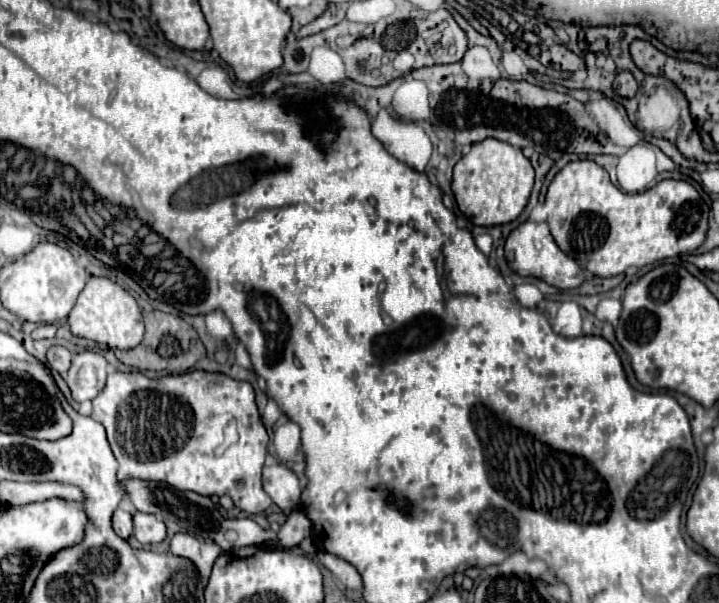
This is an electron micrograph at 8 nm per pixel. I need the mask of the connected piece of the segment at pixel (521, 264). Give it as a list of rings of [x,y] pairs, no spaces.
[[[525,221],[517,229],[513,229],[505,241],[505,259],[517,275],[539,277],[557,289],[575,289],[585,281],[585,275],[587,275],[587,271],[575,259],[569,259],[557,247],[547,223]]]

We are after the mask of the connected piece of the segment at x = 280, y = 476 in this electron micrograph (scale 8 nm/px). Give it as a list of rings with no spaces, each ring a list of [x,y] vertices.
[[[273,463],[263,467],[263,487],[281,511],[291,511],[293,505],[301,505],[299,477],[285,463]]]

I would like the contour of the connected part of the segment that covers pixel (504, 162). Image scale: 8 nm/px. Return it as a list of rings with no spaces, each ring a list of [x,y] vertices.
[[[487,137],[471,147],[467,155],[453,169],[453,195],[457,207],[471,223],[481,227],[503,225],[515,221],[525,209],[535,181],[535,171],[531,161],[521,153],[519,147],[513,147],[505,141]]]

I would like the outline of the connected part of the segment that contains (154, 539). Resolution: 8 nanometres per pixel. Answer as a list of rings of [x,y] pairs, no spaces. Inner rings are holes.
[[[135,513],[133,515],[135,523],[135,539],[139,539],[143,545],[157,545],[167,539],[167,527],[161,519],[149,513]]]

